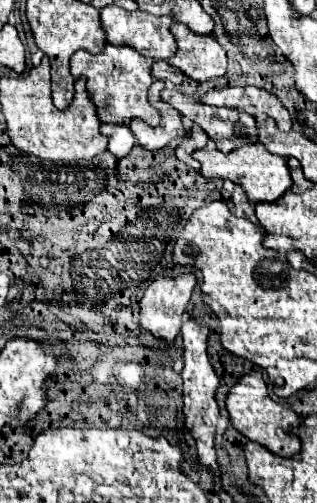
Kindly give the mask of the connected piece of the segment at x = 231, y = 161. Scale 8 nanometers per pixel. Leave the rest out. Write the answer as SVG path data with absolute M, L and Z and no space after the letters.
M207 141L207 145L199 151L193 153L193 157L201 163L201 175L209 177L209 179L229 179L233 183L239 183L243 187L243 191L247 193L249 201L259 203L259 201L277 201L277 197L281 197L289 187L291 187L291 175L289 175L289 167L287 161L279 155L269 153L267 149L263 149L261 143L253 143L253 145L243 145L239 149L235 149L233 153L225 155L221 153L213 141Z

